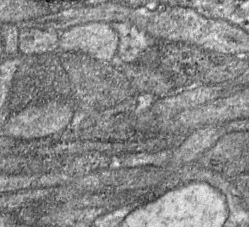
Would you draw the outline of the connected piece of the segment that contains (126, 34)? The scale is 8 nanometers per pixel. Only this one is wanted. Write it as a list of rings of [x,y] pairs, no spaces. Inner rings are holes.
[[[129,21],[109,24],[119,37],[117,63],[137,63],[141,54],[157,43],[156,39]]]

